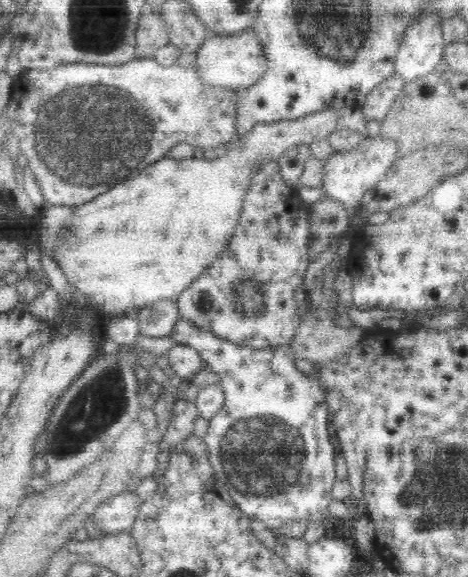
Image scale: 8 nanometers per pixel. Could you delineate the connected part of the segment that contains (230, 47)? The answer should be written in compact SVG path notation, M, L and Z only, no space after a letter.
M249 27L238 33L210 34L197 48L192 59L205 83L245 91L261 78L261 74L257 72L257 58L266 57L265 52L261 54L263 48L257 33L253 27Z

